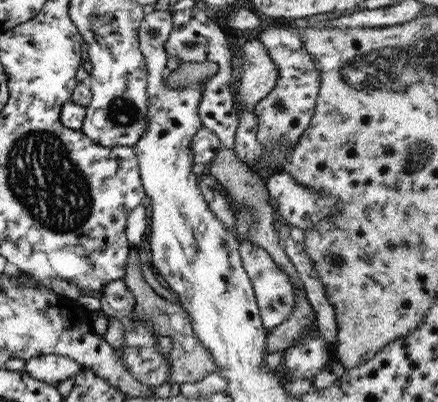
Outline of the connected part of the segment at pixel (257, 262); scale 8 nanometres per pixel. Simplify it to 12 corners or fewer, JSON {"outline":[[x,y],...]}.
{"outline":[[239,240],[262,325],[270,330],[292,311],[288,274],[262,247]]}

